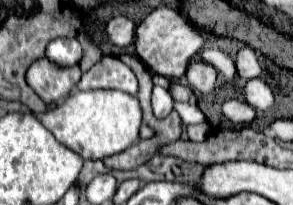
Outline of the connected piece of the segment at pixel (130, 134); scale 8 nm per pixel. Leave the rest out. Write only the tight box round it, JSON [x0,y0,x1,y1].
[36,91,142,159]

